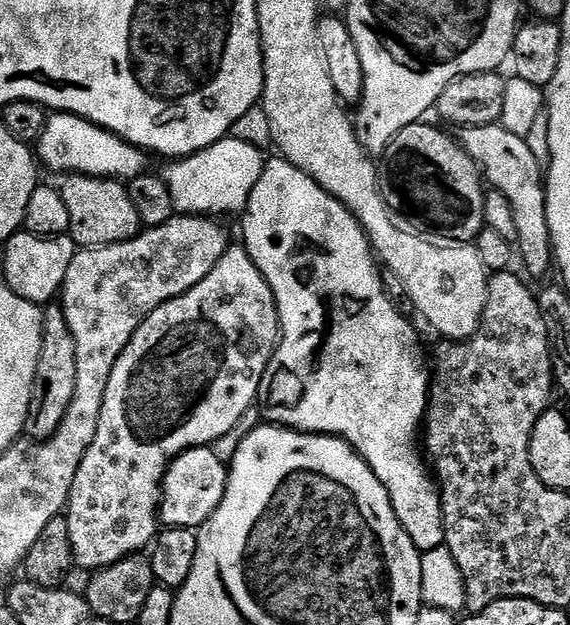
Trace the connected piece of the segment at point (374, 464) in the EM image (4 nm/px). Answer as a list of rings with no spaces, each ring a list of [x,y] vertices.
[[[282,156],[268,157],[263,163],[261,180],[253,184],[253,192],[247,201],[247,209],[241,215],[243,221],[242,245],[257,264],[261,276],[269,284],[275,297],[275,307],[279,313],[279,345],[275,354],[269,360],[265,376],[261,380],[261,388],[257,399],[257,410],[263,413],[262,421],[272,426],[286,426],[288,430],[298,430],[301,434],[326,434],[333,438],[342,438],[353,447],[369,464],[369,468],[385,484],[385,492],[389,492],[389,500],[393,504],[393,512],[397,512],[397,520],[409,532],[413,544],[420,552],[435,550],[444,545],[443,541],[443,499],[437,489],[437,482],[429,473],[428,463],[424,455],[415,447],[415,441],[421,438],[421,423],[427,412],[429,397],[429,362],[423,359],[423,350],[419,347],[419,338],[411,327],[412,319],[404,316],[391,303],[391,297],[383,289],[383,275],[377,255],[371,248],[371,242],[363,231],[363,226],[355,218],[355,212],[350,210],[341,200],[337,200],[329,192],[319,189],[319,185],[305,172],[301,172]]]

